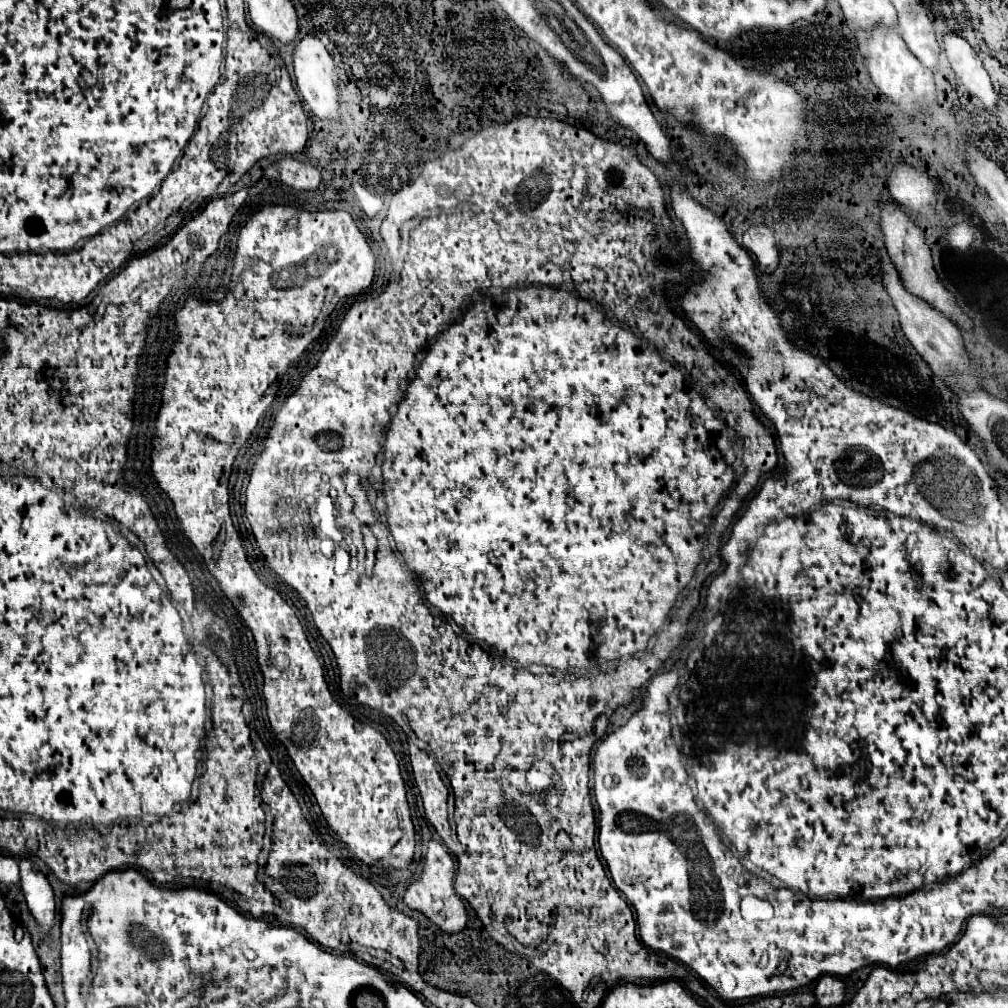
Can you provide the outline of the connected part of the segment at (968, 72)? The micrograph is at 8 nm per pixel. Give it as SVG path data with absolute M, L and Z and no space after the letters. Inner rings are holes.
M946 35L944 47L956 75L960 75L970 95L978 97L986 109L996 109L996 91L974 49L958 35Z

